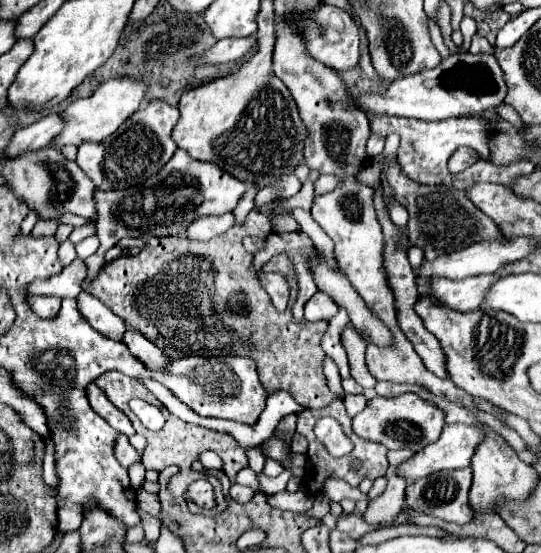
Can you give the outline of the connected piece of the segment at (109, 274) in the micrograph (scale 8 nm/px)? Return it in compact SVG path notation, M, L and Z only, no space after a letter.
M252 209L244 225L236 225L210 241L194 241L182 233L150 237L138 255L124 255L106 263L92 281L90 293L172 357L248 357L256 361L262 387L270 395L288 391L306 409L326 407L336 399L322 373L320 339L328 323L296 323L292 303L284 313L274 309L252 269L252 255L242 245L248 229L270 229L270 219Z

